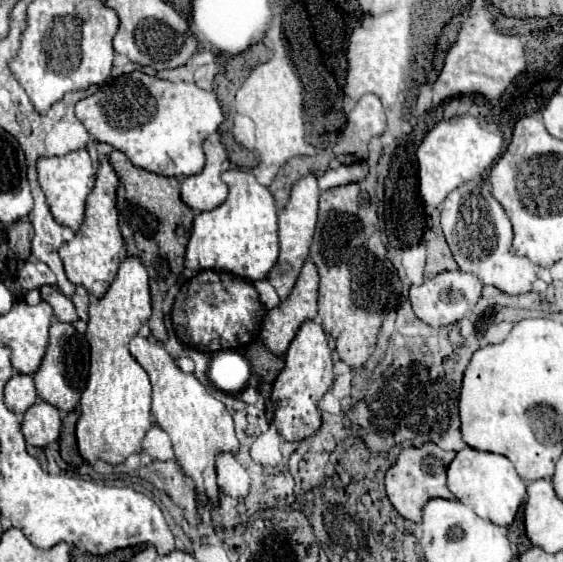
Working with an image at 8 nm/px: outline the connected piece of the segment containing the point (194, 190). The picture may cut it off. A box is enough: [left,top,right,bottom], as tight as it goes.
[181,140,227,212]

